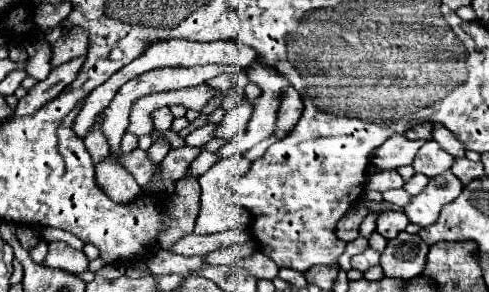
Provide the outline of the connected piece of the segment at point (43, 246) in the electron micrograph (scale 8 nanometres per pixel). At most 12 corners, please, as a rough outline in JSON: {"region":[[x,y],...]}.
{"region":[[44,240],[30,251],[32,260],[43,264],[48,253]]}

